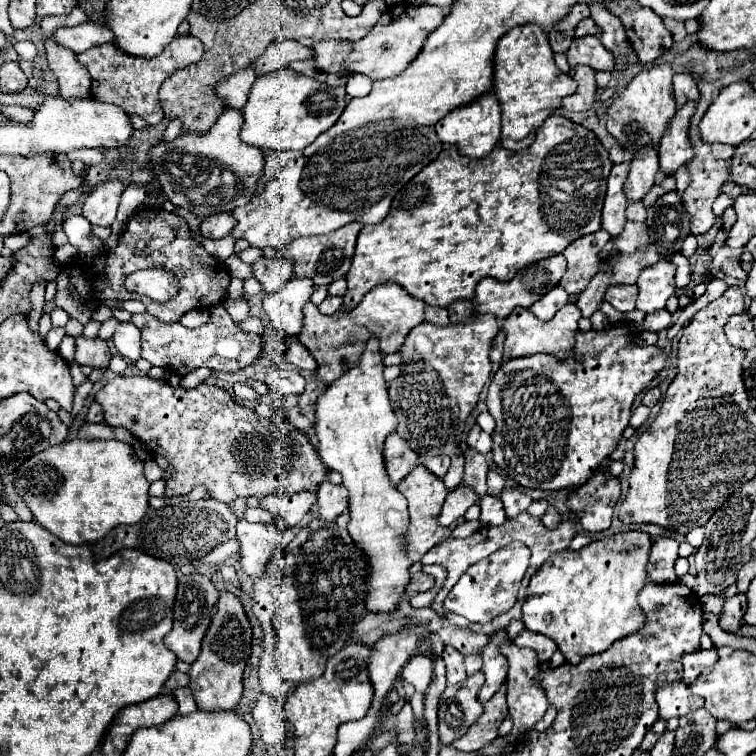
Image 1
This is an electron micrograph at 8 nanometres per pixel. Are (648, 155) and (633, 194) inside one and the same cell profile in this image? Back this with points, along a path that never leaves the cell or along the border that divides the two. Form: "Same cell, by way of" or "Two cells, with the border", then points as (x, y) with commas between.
Same cell, by way of (635, 173)

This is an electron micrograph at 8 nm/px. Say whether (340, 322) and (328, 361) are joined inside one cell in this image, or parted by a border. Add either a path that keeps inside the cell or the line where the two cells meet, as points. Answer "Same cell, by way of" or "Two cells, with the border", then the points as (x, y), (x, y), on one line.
Same cell, by way of (332, 332)

